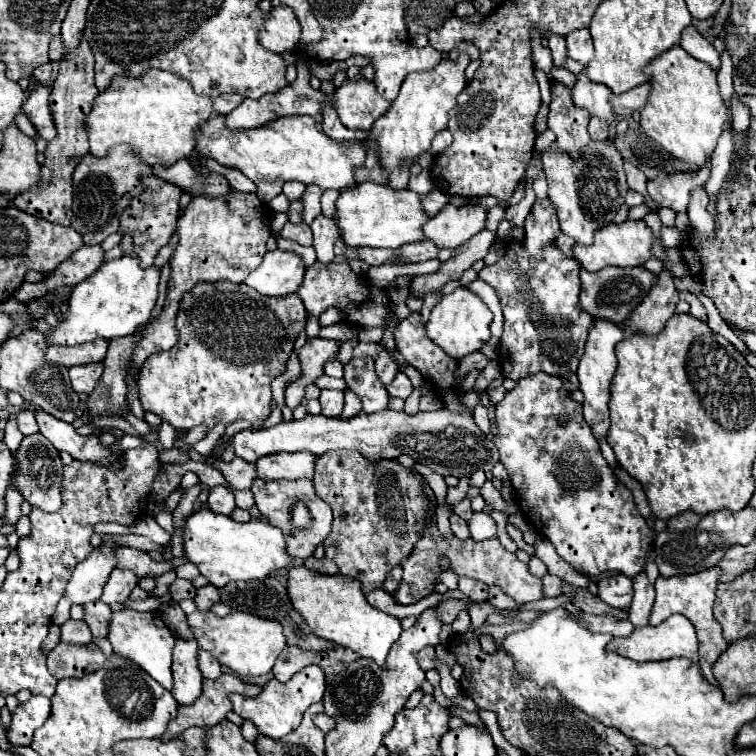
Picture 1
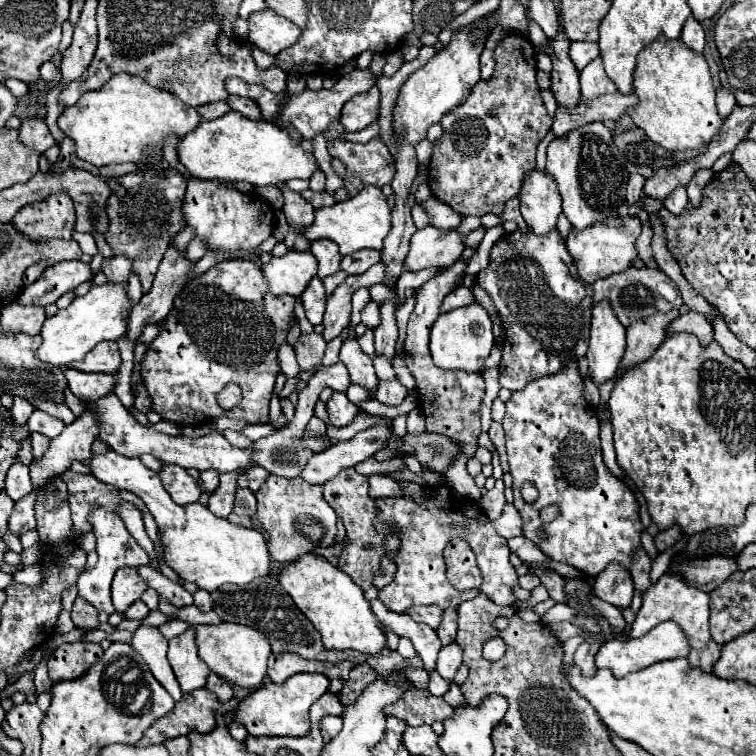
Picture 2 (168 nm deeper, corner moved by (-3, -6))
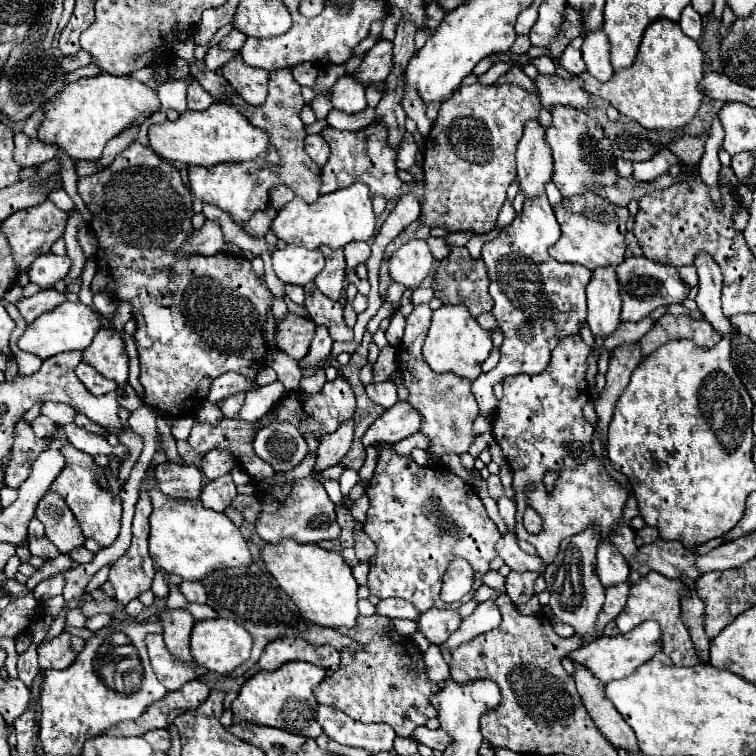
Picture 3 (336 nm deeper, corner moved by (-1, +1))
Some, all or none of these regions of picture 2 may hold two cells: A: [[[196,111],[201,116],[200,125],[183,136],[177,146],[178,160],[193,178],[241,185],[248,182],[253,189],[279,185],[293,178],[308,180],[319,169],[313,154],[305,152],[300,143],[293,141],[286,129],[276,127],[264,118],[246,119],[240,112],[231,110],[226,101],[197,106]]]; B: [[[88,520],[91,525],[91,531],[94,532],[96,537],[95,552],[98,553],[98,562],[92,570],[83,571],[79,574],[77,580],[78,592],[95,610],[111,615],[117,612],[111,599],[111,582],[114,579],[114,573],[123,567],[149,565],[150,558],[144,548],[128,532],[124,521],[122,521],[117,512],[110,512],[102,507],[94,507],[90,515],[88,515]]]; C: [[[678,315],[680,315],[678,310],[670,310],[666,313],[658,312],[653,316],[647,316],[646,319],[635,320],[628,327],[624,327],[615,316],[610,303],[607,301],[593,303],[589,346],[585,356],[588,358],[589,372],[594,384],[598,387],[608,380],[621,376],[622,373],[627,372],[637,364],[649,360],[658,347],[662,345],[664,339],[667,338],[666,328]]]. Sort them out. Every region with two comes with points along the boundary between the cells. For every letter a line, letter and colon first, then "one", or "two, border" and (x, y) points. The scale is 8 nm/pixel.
A: two, border (230, 111), (226, 111), (213, 119), (201, 121)
B: one
C: two, border (625, 327), (624, 354), (621, 357), (616, 372), (617, 376)

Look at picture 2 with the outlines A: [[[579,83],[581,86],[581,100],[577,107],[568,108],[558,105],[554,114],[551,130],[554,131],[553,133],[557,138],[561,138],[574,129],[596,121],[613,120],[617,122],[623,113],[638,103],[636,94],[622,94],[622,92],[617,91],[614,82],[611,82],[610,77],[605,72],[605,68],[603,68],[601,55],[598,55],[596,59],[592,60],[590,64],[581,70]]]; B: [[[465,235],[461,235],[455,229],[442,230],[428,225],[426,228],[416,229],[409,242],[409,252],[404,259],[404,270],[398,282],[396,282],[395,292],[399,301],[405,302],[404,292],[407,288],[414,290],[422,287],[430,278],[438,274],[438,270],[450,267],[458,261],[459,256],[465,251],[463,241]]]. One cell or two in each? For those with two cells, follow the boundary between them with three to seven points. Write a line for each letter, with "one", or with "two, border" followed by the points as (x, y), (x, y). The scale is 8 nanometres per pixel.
A: two, border (617, 91), (597, 95), (592, 98), (581, 96)
B: two, border (439, 269), (437, 267), (427, 267), (417, 271), (404, 270)

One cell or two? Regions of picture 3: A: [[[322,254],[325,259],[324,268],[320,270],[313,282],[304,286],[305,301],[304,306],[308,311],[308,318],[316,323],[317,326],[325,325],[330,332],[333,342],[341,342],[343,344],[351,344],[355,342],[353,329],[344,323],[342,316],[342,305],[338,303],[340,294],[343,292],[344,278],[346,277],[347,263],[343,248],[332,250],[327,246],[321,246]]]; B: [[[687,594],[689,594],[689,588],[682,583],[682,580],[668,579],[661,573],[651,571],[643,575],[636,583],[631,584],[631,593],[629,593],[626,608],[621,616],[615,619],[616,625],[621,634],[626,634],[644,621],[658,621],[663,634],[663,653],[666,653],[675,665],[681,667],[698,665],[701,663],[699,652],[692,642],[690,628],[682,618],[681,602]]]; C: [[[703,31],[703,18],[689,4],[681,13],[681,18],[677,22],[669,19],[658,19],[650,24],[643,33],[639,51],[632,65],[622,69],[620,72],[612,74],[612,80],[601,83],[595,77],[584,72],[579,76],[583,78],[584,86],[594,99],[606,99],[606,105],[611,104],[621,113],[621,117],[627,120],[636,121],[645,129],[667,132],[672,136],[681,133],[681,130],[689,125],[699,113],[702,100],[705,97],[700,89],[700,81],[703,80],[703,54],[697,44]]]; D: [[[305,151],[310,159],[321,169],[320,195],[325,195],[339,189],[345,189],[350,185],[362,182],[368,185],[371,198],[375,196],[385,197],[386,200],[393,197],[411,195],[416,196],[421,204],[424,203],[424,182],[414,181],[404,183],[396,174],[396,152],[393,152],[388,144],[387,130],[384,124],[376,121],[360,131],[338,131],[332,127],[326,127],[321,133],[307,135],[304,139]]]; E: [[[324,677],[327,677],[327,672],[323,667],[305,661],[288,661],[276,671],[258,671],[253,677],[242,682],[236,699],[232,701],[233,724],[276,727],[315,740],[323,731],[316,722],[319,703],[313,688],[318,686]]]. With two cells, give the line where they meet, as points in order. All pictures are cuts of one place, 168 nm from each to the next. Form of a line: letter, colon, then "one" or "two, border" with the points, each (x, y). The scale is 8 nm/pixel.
A: two, border (313, 282), (323, 294), (337, 300)
B: one
C: two, border (677, 21), (681, 30), (696, 40)
D: two, border (319, 133), (328, 145), (327, 159), (321, 168)
E: one

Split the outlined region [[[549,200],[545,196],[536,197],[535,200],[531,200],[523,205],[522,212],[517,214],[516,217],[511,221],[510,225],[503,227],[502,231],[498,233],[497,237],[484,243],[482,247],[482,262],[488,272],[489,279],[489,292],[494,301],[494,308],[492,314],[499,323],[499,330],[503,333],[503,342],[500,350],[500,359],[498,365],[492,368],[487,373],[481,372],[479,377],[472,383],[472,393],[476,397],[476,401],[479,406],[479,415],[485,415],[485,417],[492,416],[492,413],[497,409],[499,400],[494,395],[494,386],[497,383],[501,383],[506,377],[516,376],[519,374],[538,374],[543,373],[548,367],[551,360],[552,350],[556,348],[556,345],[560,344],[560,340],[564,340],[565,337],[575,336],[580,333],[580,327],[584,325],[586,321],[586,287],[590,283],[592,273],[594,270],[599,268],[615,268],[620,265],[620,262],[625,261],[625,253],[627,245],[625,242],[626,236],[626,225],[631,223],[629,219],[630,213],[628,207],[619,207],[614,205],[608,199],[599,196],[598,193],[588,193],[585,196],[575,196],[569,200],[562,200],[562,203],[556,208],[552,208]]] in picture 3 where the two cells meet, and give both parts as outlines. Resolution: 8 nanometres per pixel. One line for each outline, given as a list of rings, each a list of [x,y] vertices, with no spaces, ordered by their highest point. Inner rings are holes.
[[[588,193],[585,196],[575,196],[569,200],[562,200],[559,206],[554,208],[554,214],[560,224],[561,236],[555,245],[549,249],[552,258],[559,263],[578,264],[590,271],[599,268],[615,268],[620,262],[625,261],[627,245],[625,242],[626,225],[631,223],[628,207],[614,205],[608,199],[599,196],[598,193]]]
[[[545,196],[536,197],[523,205],[522,212],[517,214],[510,225],[503,227],[497,237],[484,243],[482,247],[482,262],[488,272],[489,292],[494,301],[492,314],[499,323],[503,333],[498,365],[487,373],[481,372],[472,383],[472,393],[479,406],[479,415],[492,416],[497,409],[499,400],[494,395],[494,386],[506,377],[519,374],[543,373],[551,360],[552,350],[565,337],[580,333],[580,327],[586,321],[586,287],[590,283],[593,271],[578,264],[559,263],[552,258],[549,249],[560,239],[560,224],[554,214],[554,208]]]

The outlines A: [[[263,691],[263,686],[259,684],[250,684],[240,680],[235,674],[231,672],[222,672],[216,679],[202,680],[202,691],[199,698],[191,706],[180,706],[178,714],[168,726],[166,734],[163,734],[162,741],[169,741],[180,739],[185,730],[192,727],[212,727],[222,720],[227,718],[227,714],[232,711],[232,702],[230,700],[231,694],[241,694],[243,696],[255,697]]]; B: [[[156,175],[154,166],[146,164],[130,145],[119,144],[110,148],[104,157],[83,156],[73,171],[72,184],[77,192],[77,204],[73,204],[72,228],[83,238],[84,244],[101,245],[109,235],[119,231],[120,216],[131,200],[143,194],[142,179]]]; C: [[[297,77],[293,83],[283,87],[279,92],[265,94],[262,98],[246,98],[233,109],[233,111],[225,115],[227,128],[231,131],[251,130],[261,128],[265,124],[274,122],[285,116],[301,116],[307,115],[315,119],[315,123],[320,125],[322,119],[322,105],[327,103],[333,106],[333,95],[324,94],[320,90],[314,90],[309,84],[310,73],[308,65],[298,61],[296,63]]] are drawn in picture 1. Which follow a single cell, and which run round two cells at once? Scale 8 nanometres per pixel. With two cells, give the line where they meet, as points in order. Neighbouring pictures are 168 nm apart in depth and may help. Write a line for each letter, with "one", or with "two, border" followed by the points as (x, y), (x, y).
A: one
B: one
C: one

